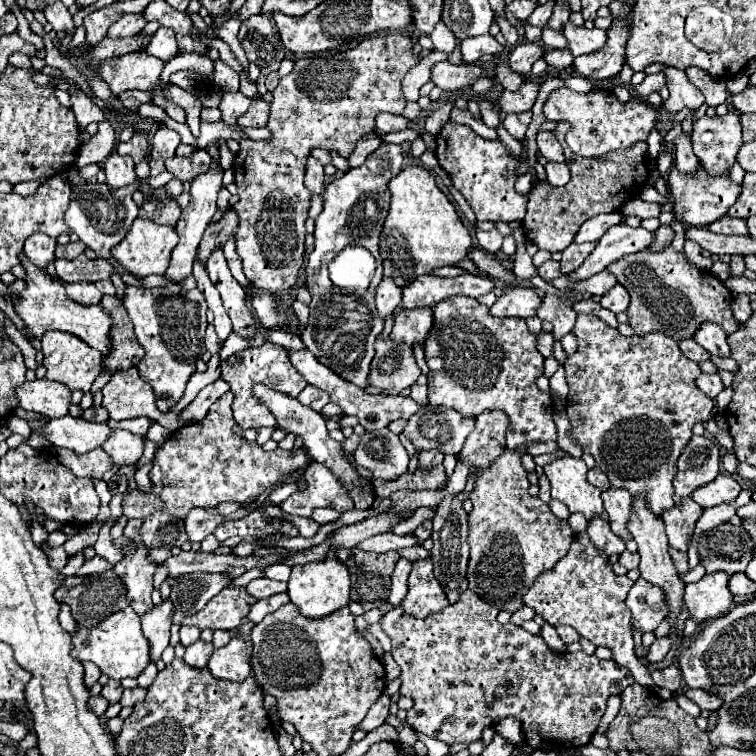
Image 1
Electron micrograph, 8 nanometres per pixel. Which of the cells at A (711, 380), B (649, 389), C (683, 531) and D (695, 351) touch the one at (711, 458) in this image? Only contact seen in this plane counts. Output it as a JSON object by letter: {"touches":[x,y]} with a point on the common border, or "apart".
{"A":"apart","B":{"touches":[676,470]},"C":{"touches":[682,501]},"D":"apart"}

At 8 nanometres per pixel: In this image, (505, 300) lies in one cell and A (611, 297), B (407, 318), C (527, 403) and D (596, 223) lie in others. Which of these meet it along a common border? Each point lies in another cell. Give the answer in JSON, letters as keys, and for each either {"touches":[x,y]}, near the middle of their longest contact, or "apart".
{"A":"apart","B":"apart","C":{"touches":[505,317]},"D":"apart"}

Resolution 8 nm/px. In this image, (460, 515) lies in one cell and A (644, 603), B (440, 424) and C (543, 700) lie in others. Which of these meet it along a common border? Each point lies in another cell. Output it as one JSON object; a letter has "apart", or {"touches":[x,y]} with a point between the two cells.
{"A":"apart","B":"apart","C":{"touches":[459,597]}}

